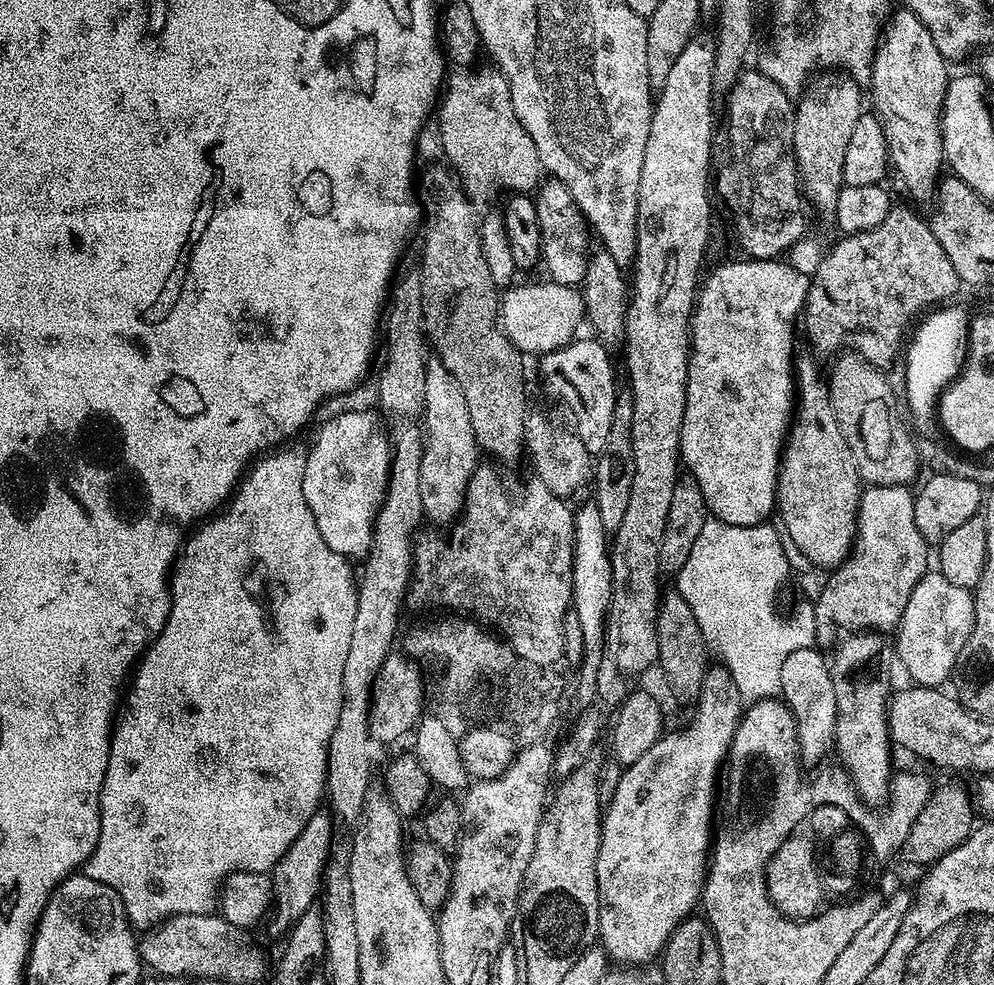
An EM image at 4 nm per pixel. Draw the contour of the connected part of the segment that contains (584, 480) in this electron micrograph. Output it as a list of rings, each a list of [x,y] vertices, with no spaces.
[[[531,411],[524,424],[524,445],[527,455],[532,458],[533,473],[556,497],[571,499],[572,495],[591,485],[594,478],[593,455],[571,427],[559,426],[548,415]]]

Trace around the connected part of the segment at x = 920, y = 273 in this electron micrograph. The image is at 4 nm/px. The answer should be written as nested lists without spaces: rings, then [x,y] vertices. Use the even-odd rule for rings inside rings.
[[[900,206],[893,207],[874,230],[840,239],[844,240],[821,258],[808,285],[802,324],[804,320],[811,351],[817,357],[832,358],[847,346],[869,364],[887,369],[908,323],[923,308],[943,305],[957,295],[957,265],[946,258],[927,219]]]

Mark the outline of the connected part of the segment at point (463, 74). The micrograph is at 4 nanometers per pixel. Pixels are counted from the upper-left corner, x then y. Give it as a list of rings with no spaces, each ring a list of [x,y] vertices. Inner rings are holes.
[[[481,66],[461,67],[456,70],[452,76],[447,77],[446,83],[442,89],[442,95],[438,101],[438,116],[440,112],[440,144],[444,147],[443,159],[447,161],[456,177],[460,180],[460,185],[464,187],[464,193],[468,195],[473,205],[488,204],[491,200],[496,200],[500,195],[505,194],[528,194],[533,191],[541,183],[542,165],[538,158],[538,146],[534,146],[534,138],[526,132],[526,126],[522,126],[522,122],[518,118],[518,114],[514,112],[514,102],[510,98],[510,86],[506,82],[506,78],[500,69],[495,66],[487,66],[488,68],[480,68]]]

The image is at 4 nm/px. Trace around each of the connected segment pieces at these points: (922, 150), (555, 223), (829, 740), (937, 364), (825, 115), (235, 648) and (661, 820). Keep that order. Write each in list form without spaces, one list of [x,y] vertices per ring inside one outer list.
[[[897,8],[882,25],[872,59],[872,75],[866,84],[872,87],[874,115],[884,126],[891,167],[894,172],[896,168],[905,188],[924,200],[935,193],[946,168],[940,113],[944,110],[950,64],[934,46],[934,38],[930,38],[930,30],[922,21],[910,9]]]
[[[548,178],[535,189],[534,199],[542,238],[540,258],[543,271],[548,271],[547,279],[553,284],[583,285],[590,255],[590,228],[579,206],[572,200],[570,190],[566,190],[566,186],[562,186],[560,180]]]
[[[810,647],[806,650],[794,650],[782,664],[781,671],[781,697],[792,711],[796,720],[794,738],[799,759],[803,765],[818,763],[835,745],[836,724],[837,724],[837,699],[835,697],[834,682],[826,656],[822,656],[817,647]]]
[[[948,304],[931,311],[917,330],[906,358],[906,402],[910,412],[911,427],[924,441],[939,443],[943,431],[939,423],[939,398],[953,380],[958,377],[967,357],[968,334],[972,311],[969,305]]]
[[[828,70],[817,75],[803,89],[801,100],[797,99],[794,104],[794,154],[800,172],[800,186],[811,211],[828,222],[835,221],[838,194],[845,187],[846,146],[850,146],[854,126],[858,126],[862,114],[860,88],[861,85],[851,76]]]
[[[302,447],[301,449],[292,448],[289,452],[280,451],[284,450],[272,450],[267,454],[261,455],[245,471],[236,491],[232,493],[227,503],[219,509],[218,515],[215,518],[205,519],[195,529],[197,532],[189,540],[187,537],[183,541],[170,577],[172,605],[168,611],[164,628],[156,635],[156,639],[148,645],[148,651],[144,653],[142,659],[139,661],[138,671],[131,677],[130,687],[126,692],[126,703],[123,705],[122,711],[119,713],[118,719],[114,724],[112,749],[108,755],[108,765],[106,766],[106,774],[104,775],[102,790],[100,791],[100,833],[98,834],[98,842],[88,859],[86,874],[90,878],[94,878],[106,886],[110,886],[120,895],[124,903],[124,913],[128,915],[128,923],[136,930],[151,930],[157,924],[161,924],[162,921],[168,919],[170,914],[177,912],[215,909],[218,904],[220,889],[224,883],[224,877],[230,874],[234,874],[235,872],[271,873],[272,869],[276,867],[276,863],[290,850],[294,838],[298,838],[298,834],[302,834],[306,822],[310,822],[310,818],[321,807],[322,799],[326,794],[326,785],[328,782],[328,743],[334,738],[334,732],[338,726],[338,718],[342,710],[342,702],[344,701],[342,666],[346,666],[346,654],[350,650],[350,634],[354,630],[358,584],[354,576],[352,580],[352,568],[348,565],[351,564],[349,557],[338,554],[334,550],[330,550],[330,546],[326,546],[322,534],[318,534],[318,526],[314,522],[314,514],[310,514],[310,506],[306,506],[306,498],[304,497],[304,467],[308,458],[305,449]]]
[[[723,666],[709,667],[702,682],[702,692],[700,699],[695,705],[696,713],[692,716],[692,725],[684,728],[681,732],[669,731],[661,735],[660,740],[638,758],[638,762],[627,765],[621,774],[621,782],[618,783],[618,790],[614,793],[613,800],[606,806],[606,811],[602,816],[600,825],[600,849],[598,850],[598,862],[596,863],[596,873],[598,874],[598,898],[600,899],[600,934],[599,943],[608,954],[609,961],[618,963],[620,966],[636,966],[632,964],[644,964],[647,960],[652,960],[663,953],[667,942],[672,937],[675,928],[687,920],[689,916],[697,911],[702,900],[704,891],[704,877],[710,859],[710,833],[714,828],[714,808],[712,812],[712,791],[716,788],[716,775],[721,775],[722,765],[728,758],[728,747],[732,744],[732,739],[736,733],[736,728],[740,724],[742,715],[742,701],[738,694],[738,686],[734,684],[734,678],[730,670]]]

